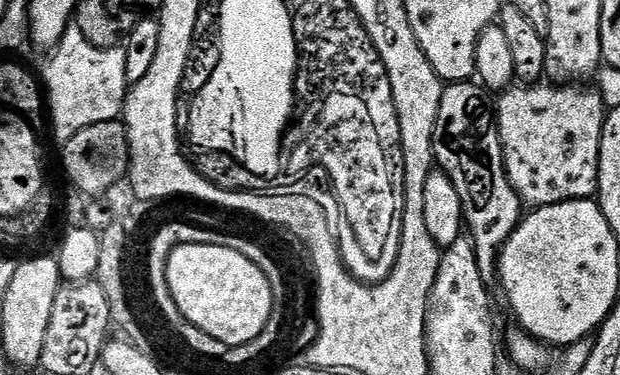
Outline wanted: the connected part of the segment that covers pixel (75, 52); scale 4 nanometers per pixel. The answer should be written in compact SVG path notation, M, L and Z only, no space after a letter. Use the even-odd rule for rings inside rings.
M76 21L70 23L51 54L46 83L44 79L48 113L52 115L59 144L65 145L77 133L92 125L117 122L121 118L130 88L125 72L126 56L125 46L96 47L80 32Z

